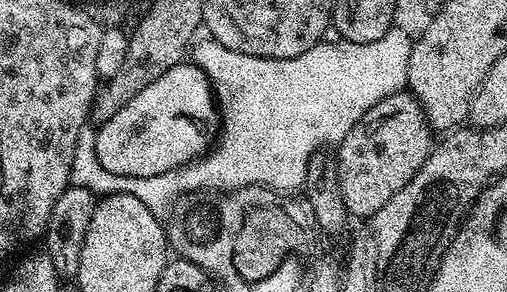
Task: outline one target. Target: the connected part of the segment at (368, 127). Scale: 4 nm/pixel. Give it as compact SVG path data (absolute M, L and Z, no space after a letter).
M406 89L399 90L396 94L385 96L375 104L353 125L347 135L337 146L337 161L339 164L339 179L341 180L341 200L345 200L345 208L352 219L366 220L381 212L413 176L425 164L433 149L433 131L427 123L427 113L415 99L415 95Z

